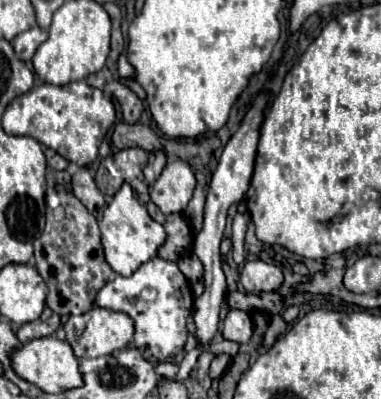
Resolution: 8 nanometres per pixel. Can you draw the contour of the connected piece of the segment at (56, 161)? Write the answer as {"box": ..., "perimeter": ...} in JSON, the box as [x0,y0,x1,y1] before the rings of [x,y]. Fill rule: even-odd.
{"box":[44,149,68,171],"perimeter":[[[44,149],[44,153],[46,153],[46,159],[48,159],[48,165],[52,167],[52,169],[56,169],[56,171],[64,171],[64,169],[68,169],[68,161],[62,157],[62,155],[58,155],[56,151],[52,151],[52,149]]]}

